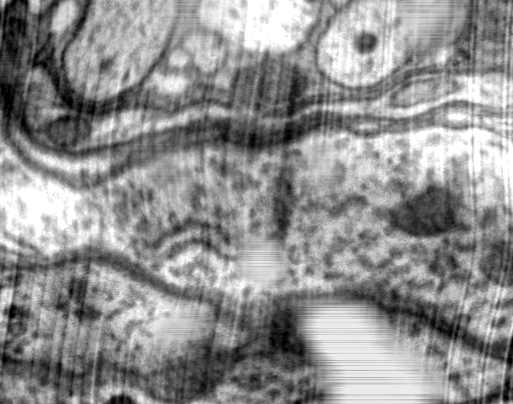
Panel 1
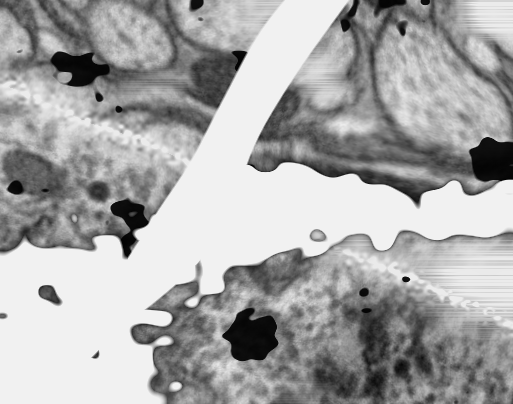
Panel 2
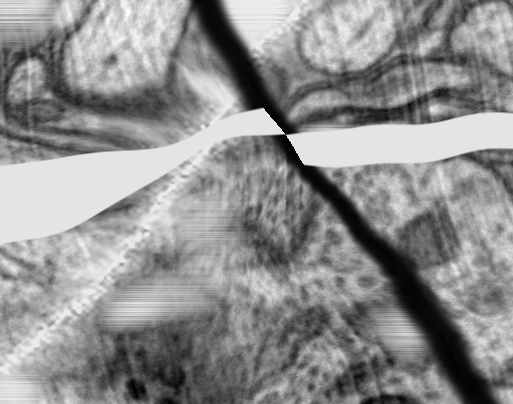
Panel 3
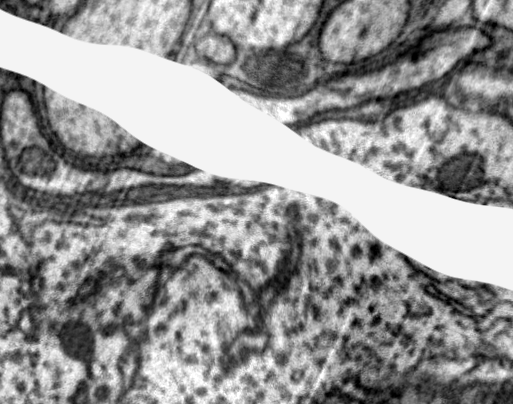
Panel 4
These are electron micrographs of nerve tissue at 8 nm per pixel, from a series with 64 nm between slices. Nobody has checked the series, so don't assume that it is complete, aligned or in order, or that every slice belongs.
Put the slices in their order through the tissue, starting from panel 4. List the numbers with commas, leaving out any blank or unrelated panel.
4, 2, 3, 1

